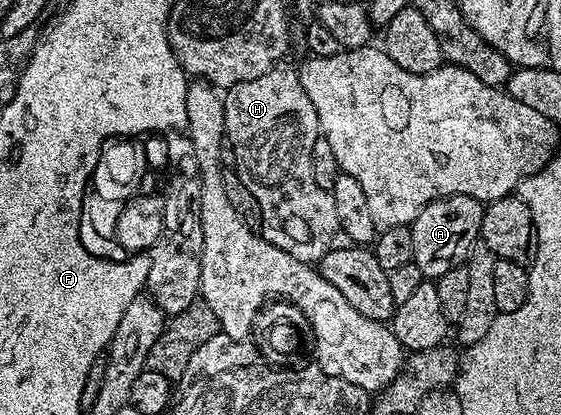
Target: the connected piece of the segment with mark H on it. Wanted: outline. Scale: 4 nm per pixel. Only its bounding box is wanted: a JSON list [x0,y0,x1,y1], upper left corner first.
[223,64,340,264]

